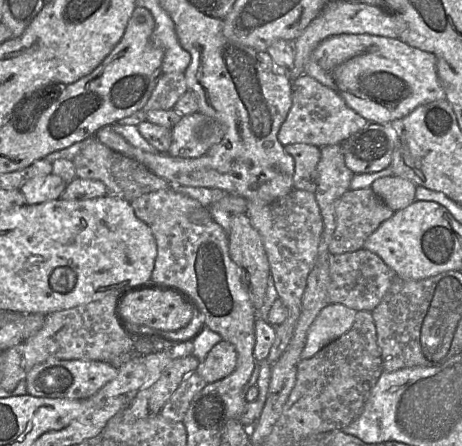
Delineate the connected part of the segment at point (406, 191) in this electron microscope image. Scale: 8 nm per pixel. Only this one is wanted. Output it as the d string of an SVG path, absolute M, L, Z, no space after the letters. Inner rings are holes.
M393 174L376 179L370 188L393 211L403 209L415 201L416 185Z

